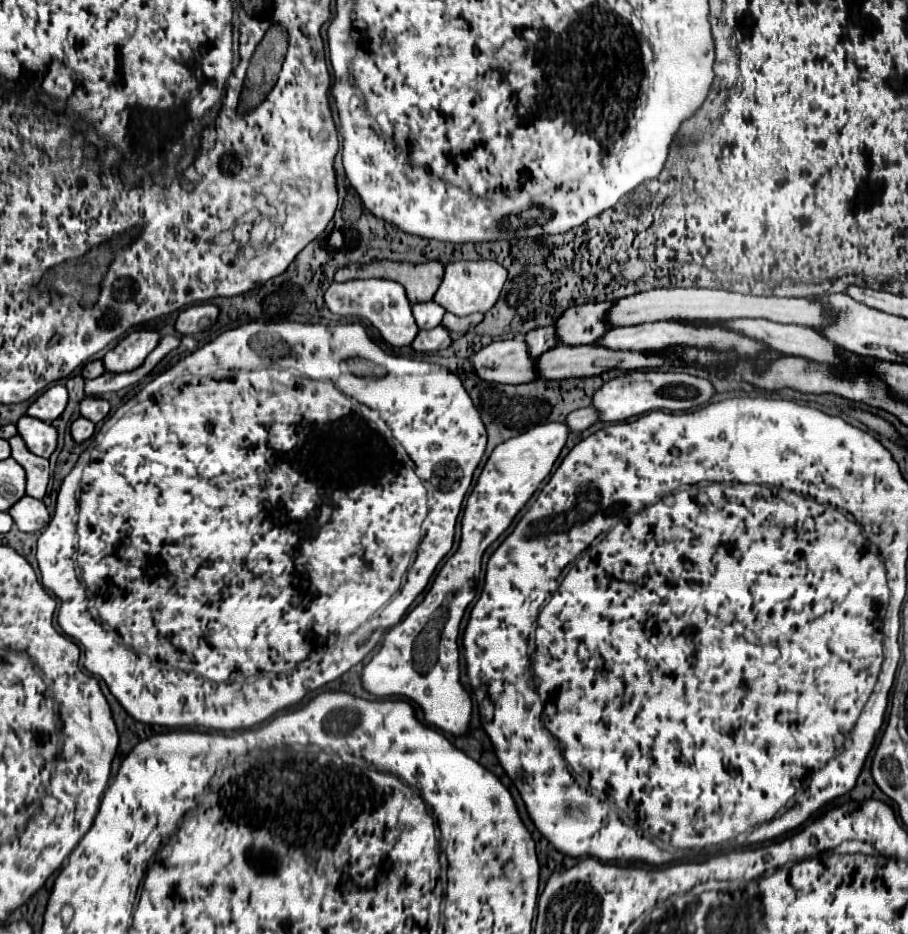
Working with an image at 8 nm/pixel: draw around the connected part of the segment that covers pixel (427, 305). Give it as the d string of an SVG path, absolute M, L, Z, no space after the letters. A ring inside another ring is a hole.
M421 302L421 304L413 304L413 316L417 320L417 326L421 330L429 330L441 324L445 314L445 308L439 306L437 302Z

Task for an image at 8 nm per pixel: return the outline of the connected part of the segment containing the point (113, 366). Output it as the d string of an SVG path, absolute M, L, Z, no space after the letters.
M137 330L125 336L113 350L103 358L109 372L127 372L143 364L145 356L157 346L159 334L153 330Z

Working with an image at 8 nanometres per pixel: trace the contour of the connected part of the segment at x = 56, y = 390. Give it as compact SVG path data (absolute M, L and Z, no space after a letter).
M55 384L47 388L27 410L29 416L35 416L43 422L53 422L67 406L67 388L63 384Z

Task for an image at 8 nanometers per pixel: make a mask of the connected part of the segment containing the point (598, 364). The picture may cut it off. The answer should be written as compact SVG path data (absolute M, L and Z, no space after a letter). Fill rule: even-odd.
M557 344L557 348L551 348L545 352L545 356L537 356L537 378L541 380L563 380L563 378L575 378L575 376L593 376L601 374L607 368L643 368L643 366L661 366L661 364L671 364L671 366L681 366L677 360L671 358L661 358L661 356L645 356L643 352L617 352L617 350L607 350L597 344L589 346L563 346Z

